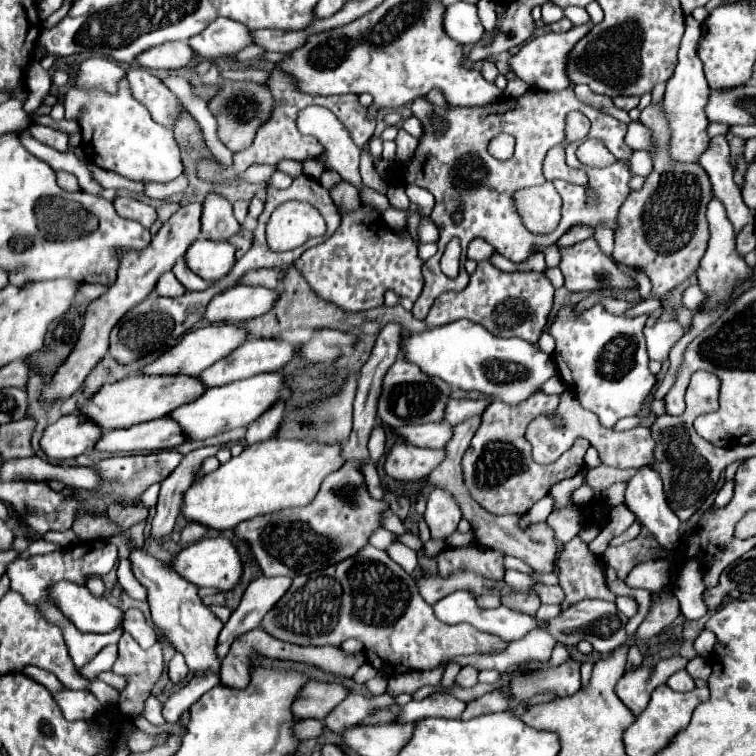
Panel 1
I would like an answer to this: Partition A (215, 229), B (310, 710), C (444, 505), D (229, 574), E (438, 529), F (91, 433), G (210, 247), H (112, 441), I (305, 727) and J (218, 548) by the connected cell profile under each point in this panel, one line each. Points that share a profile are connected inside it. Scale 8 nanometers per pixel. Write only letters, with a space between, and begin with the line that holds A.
A
B
C E
D J
F
G
H
I

